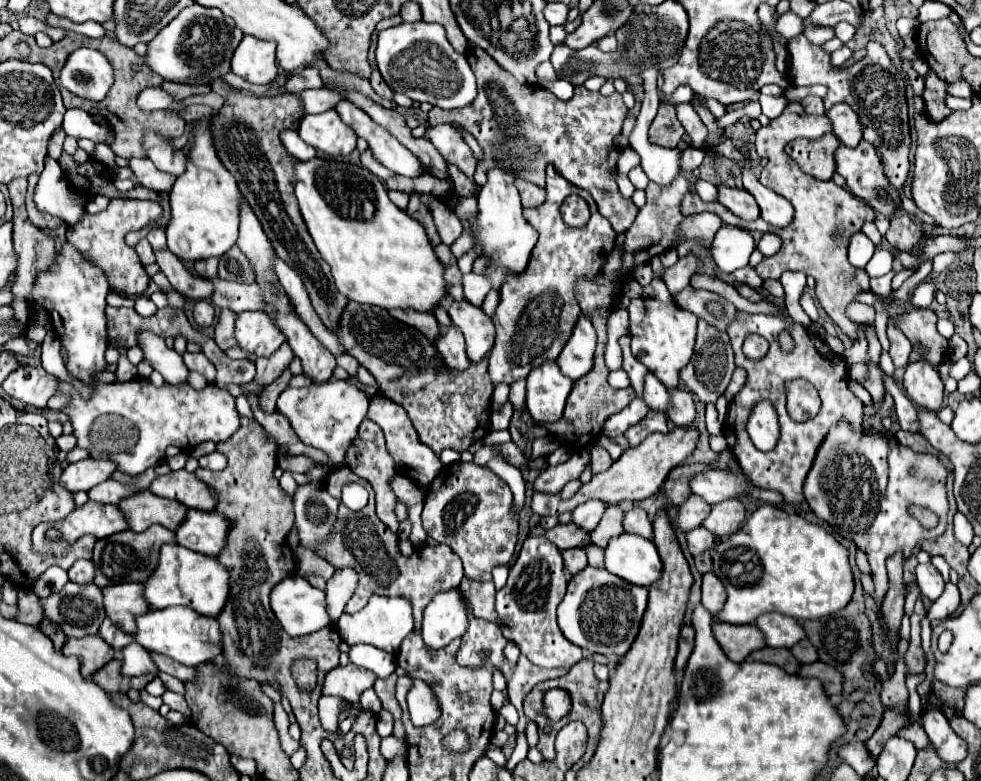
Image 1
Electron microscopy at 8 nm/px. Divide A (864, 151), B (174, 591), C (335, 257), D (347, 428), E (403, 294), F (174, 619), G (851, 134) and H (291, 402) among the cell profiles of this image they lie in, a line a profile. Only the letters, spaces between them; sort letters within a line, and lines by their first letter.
A
B
C E
D H
F
G

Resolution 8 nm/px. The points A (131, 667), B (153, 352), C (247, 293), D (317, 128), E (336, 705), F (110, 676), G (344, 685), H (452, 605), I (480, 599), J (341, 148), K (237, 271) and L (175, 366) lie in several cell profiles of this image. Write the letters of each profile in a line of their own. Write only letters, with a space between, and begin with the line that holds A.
A
B L
C
D J
E
F
G
H
I
K

